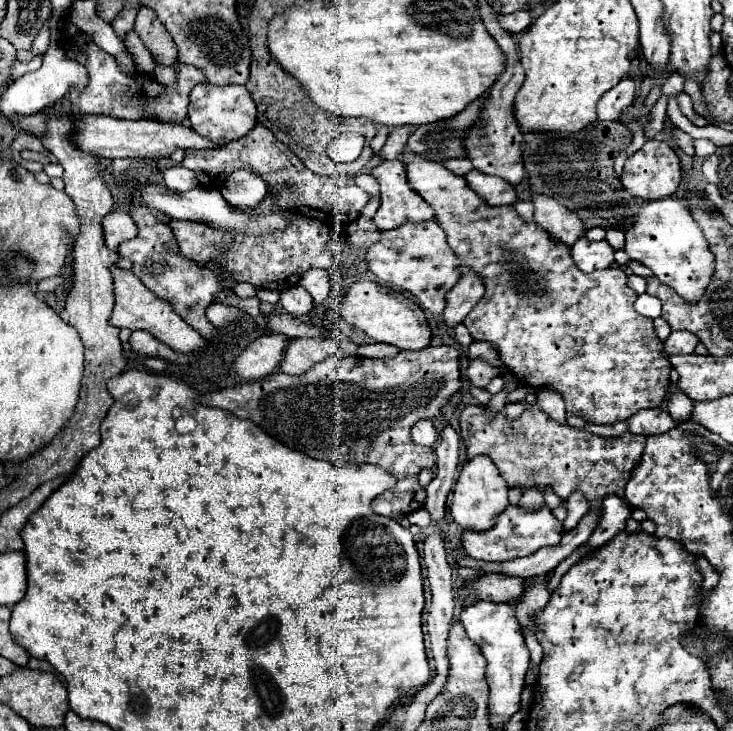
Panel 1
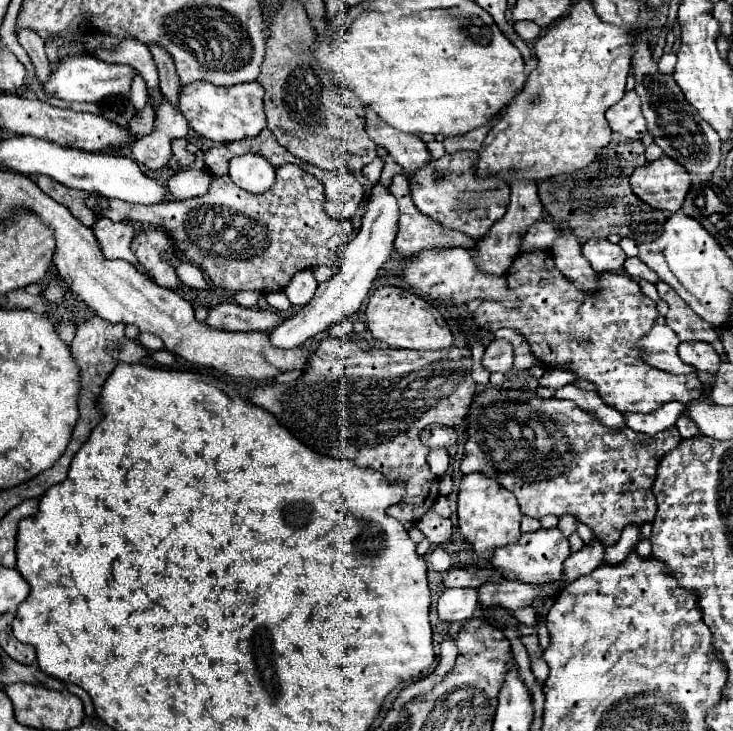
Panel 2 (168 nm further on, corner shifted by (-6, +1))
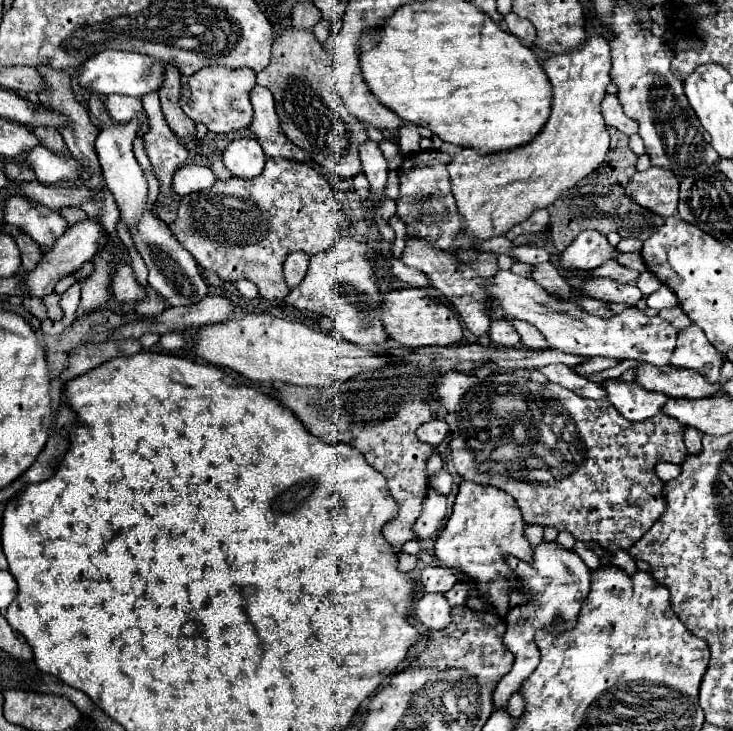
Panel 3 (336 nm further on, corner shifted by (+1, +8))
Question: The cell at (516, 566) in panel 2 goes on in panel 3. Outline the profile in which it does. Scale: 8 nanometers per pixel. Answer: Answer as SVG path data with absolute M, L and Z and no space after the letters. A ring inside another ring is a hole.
M543 542L543 544L535 546L533 548L533 564L527 564L523 560L515 560L515 558L511 558L507 562L511 562L511 568L515 568L515 574L519 576L519 580L523 584L521 592L523 594L541 594L541 596L535 596L531 602L513 608L509 612L509 616L505 618L507 632L503 636L503 644L515 656L515 664L511 668L511 672L493 690L491 698L493 698L495 710L507 708L511 694L517 692L519 684L537 668L539 650L533 650L535 632L547 630L551 634L559 634L561 630L575 628L575 620L581 610L581 604L585 602L587 594L591 592L591 570L585 566L585 562L575 552L563 550L557 542ZM555 620L563 622L561 630L553 626Z

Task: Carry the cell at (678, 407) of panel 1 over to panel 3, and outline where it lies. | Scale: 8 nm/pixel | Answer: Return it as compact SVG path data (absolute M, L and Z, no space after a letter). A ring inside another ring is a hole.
M685 428L685 446L689 454L701 454L701 434L695 428Z

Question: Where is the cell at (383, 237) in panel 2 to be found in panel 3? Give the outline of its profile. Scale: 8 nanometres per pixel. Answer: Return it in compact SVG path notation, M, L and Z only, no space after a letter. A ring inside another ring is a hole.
M365 140L363 146L359 146L359 154L363 162L363 172L369 180L369 194L383 194L387 182L387 160L379 150L379 142Z

